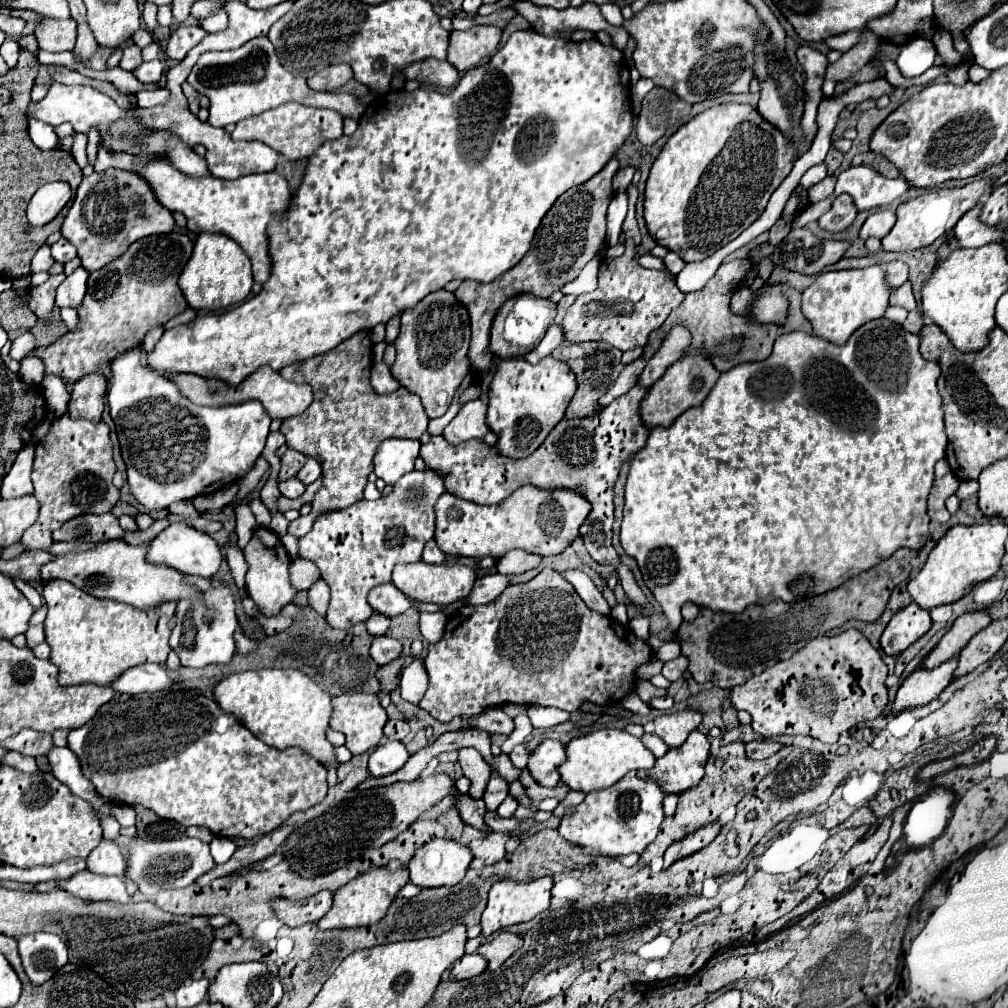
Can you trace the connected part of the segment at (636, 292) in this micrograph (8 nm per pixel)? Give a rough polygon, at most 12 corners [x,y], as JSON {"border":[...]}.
{"border":[[627,188],[625,254],[601,260],[597,290],[577,296],[567,342],[645,346],[685,294],[639,266],[637,188]]}

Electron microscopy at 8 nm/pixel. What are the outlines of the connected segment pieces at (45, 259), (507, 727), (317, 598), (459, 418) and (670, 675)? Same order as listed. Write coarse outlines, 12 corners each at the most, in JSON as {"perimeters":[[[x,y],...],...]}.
{"perimeters":[[[45,243],[31,261],[31,273],[48,272],[55,261]],[[501,708],[467,718],[465,726],[509,736],[513,718]],[[317,580],[309,590],[309,606],[327,614],[329,586]],[[471,400],[447,424],[449,444],[483,438],[487,404]],[[687,658],[665,662],[663,676],[673,682],[687,670]]]}

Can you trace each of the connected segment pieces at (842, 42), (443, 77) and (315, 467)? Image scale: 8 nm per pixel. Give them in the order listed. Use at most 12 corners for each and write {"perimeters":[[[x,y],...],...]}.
{"perimeters":[[[853,30],[849,34],[839,34],[825,44],[831,50],[847,52],[863,30]],[[447,60],[415,62],[403,72],[407,80],[445,88],[459,80]],[[313,458],[305,462],[297,478],[307,486],[321,476],[321,466]]]}

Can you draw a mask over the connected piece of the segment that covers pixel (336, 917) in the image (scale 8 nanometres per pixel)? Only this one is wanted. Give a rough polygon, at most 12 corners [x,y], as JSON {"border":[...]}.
{"border":[[373,866],[341,886],[321,930],[383,918],[409,870]]}

